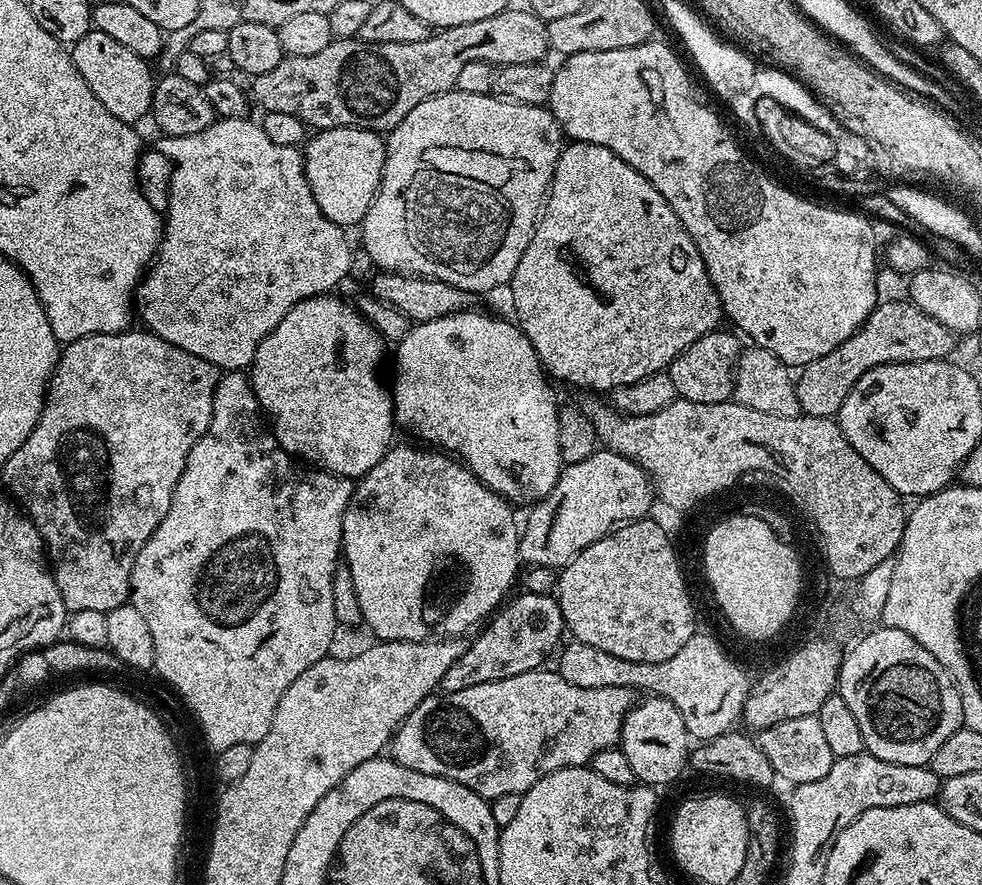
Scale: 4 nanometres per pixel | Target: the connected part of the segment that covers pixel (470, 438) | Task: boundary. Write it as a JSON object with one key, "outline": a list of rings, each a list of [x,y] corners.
{"outline":[[[476,311],[451,312],[444,318],[434,318],[430,322],[421,324],[413,323],[409,327],[406,338],[402,338],[395,349],[395,352],[397,351],[396,381],[390,384],[394,420],[397,425],[405,424],[420,439],[417,441],[428,446],[439,445],[445,453],[459,458],[464,467],[475,474],[490,490],[503,496],[505,500],[516,506],[519,504],[531,506],[536,501],[546,498],[546,494],[550,494],[550,490],[554,490],[554,482],[558,482],[560,477],[562,461],[558,450],[558,414],[560,413],[558,399],[556,400],[555,394],[552,393],[551,386],[553,387],[553,385],[544,371],[543,364],[540,363],[530,338],[526,338],[526,334],[520,329],[519,324],[511,319],[503,320],[500,316],[487,316],[484,312]]]}

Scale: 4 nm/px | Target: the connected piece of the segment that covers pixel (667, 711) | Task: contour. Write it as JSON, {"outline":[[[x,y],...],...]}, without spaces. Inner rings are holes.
{"outline":[[[649,695],[644,701],[633,703],[632,709],[626,714],[624,725],[620,731],[620,743],[618,745],[630,761],[634,769],[637,781],[649,786],[661,786],[660,784],[672,784],[680,775],[690,760],[690,737],[688,728],[682,722],[682,714],[662,696]]]}

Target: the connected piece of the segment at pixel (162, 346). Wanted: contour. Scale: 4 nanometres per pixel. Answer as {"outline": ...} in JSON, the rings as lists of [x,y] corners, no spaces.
{"outline":[[[129,330],[114,334],[99,332],[90,334],[86,338],[78,338],[61,347],[60,359],[56,361],[56,368],[52,371],[51,380],[48,381],[48,390],[44,394],[44,405],[38,422],[30,438],[26,438],[26,442],[22,442],[22,446],[18,446],[14,454],[10,454],[10,462],[6,462],[2,470],[4,484],[9,488],[7,491],[11,499],[23,509],[33,526],[40,531],[46,555],[50,561],[52,576],[56,579],[58,594],[62,594],[62,602],[69,613],[78,610],[98,610],[108,613],[118,606],[129,603],[134,558],[138,558],[138,550],[146,546],[150,534],[158,530],[158,522],[166,518],[166,510],[170,510],[170,502],[174,498],[174,486],[178,484],[178,478],[182,476],[186,458],[195,444],[207,434],[212,424],[212,399],[216,384],[222,375],[221,369],[158,338],[155,332],[139,331]]]}

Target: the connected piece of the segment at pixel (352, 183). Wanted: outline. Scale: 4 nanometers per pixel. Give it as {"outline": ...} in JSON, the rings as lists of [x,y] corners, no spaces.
{"outline":[[[325,128],[307,137],[302,148],[306,182],[314,202],[330,222],[356,226],[363,221],[382,178],[385,143],[381,133],[365,128]]]}

